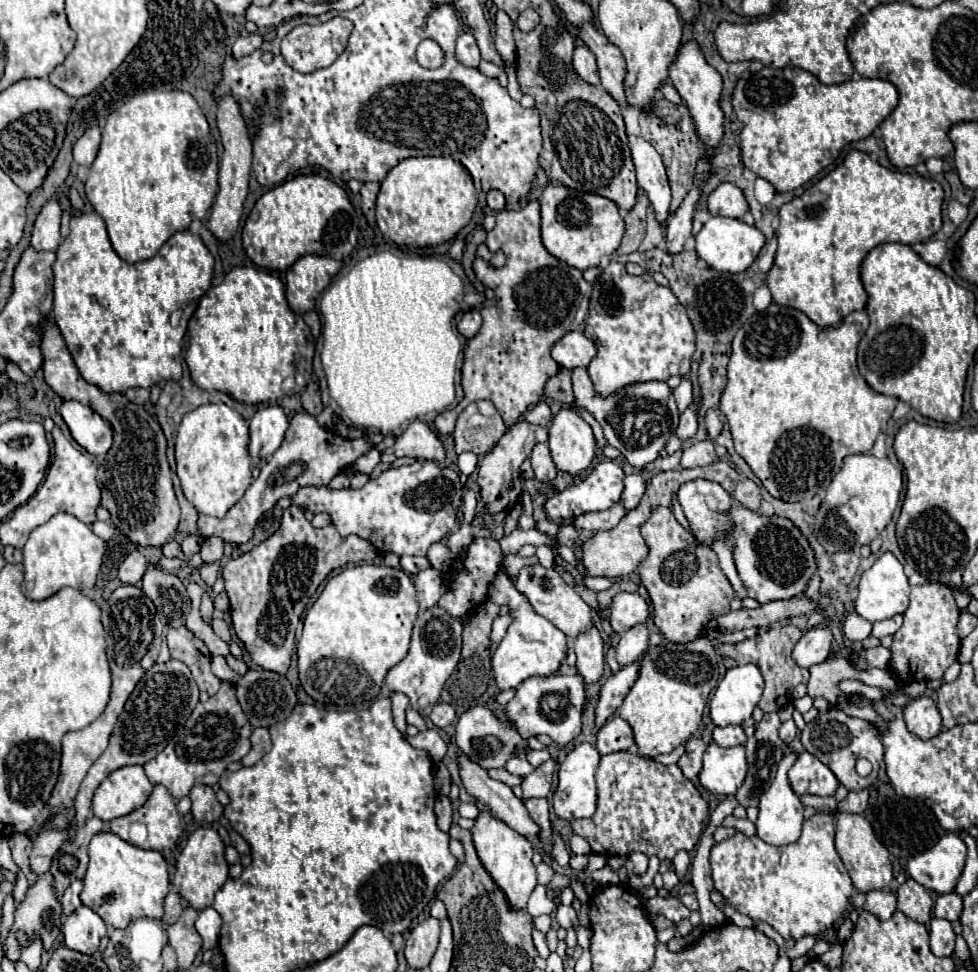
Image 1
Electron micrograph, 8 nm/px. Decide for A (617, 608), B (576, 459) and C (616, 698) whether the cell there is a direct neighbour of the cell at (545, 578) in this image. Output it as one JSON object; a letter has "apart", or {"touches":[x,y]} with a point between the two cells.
{"A":"apart","B":"apart","C":"apart"}

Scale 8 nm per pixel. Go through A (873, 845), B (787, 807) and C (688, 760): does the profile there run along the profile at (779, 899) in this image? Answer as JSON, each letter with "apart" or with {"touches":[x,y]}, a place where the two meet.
{"A":{"touches":[840,856]},"B":{"touches":[785,844]},"C":"apart"}

